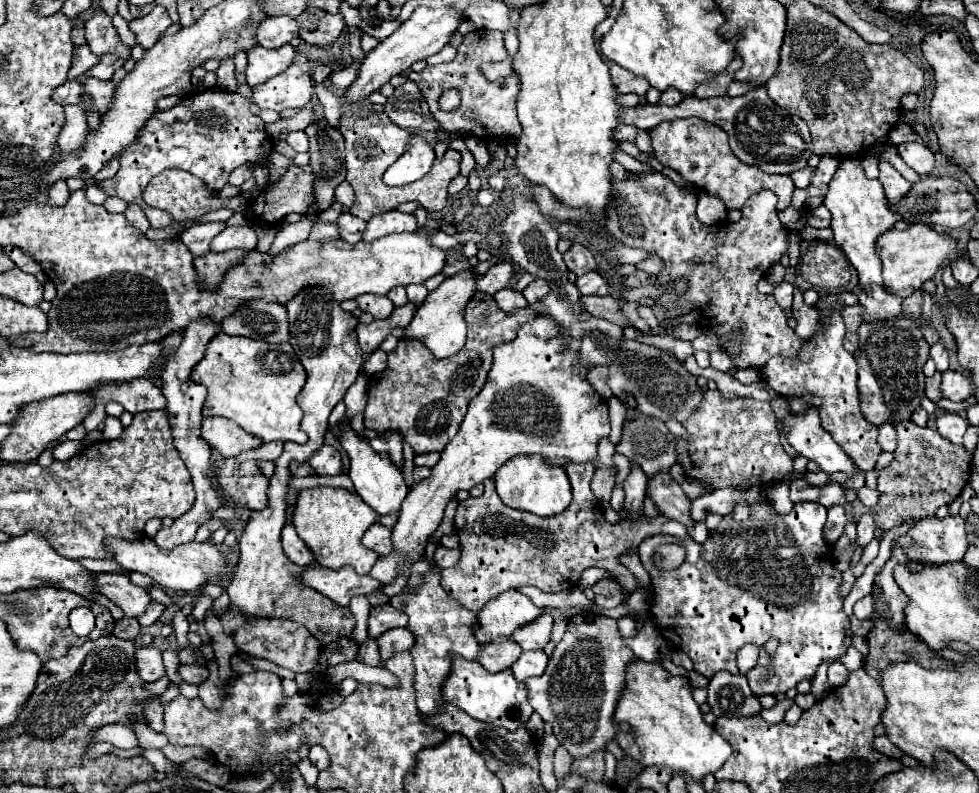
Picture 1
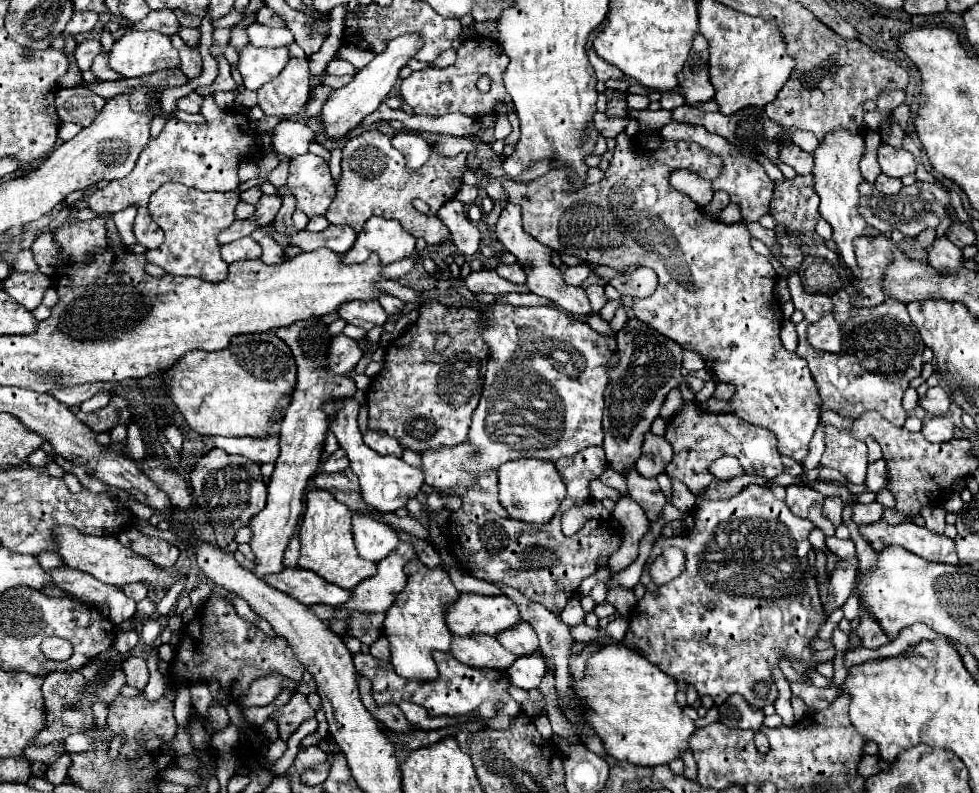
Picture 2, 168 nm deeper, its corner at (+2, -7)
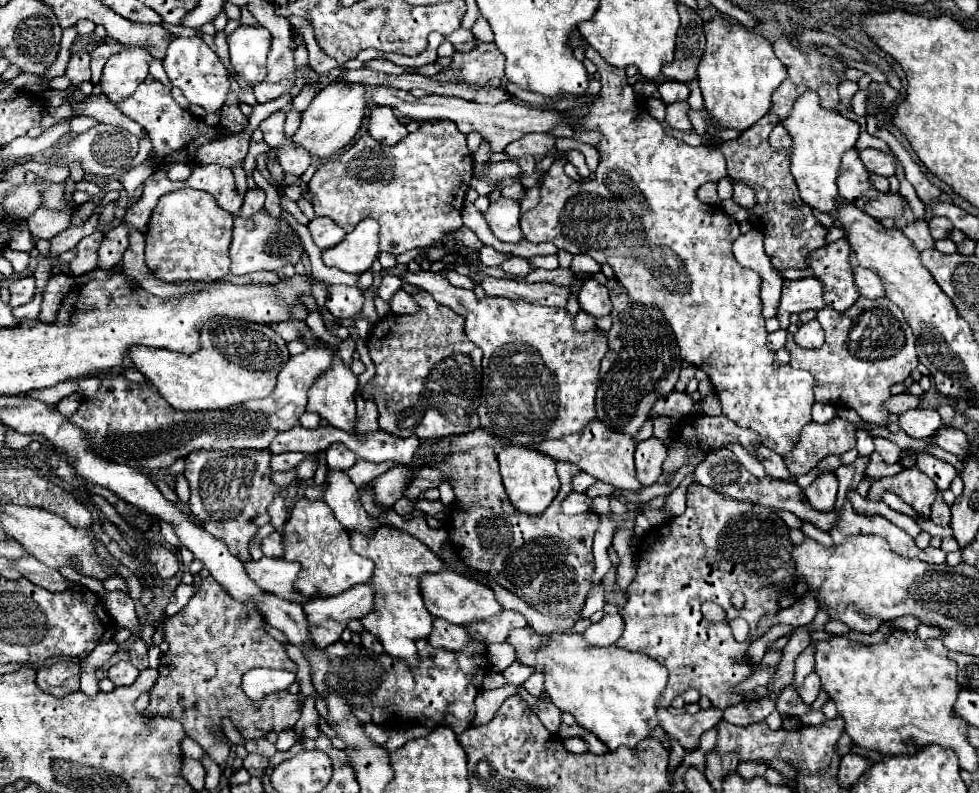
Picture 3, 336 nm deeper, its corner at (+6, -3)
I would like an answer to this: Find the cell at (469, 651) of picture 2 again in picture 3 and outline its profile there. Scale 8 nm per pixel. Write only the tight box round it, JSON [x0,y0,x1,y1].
[428,619,474,651]

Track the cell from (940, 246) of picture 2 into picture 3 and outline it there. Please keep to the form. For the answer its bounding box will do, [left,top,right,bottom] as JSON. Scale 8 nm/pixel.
[902,221,934,251]

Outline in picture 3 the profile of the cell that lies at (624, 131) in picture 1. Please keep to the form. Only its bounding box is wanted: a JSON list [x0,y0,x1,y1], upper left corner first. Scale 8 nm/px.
[504,133,554,157]

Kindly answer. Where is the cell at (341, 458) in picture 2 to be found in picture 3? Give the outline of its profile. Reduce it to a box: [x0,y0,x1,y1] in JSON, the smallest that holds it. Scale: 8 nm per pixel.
[326,443,358,471]

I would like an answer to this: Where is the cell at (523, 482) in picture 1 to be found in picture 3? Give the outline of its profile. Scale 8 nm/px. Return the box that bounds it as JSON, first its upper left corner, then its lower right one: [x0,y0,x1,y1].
[498,445,560,515]

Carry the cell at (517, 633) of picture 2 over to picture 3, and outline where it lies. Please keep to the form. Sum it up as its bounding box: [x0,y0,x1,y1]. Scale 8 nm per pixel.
[464,611,526,643]

